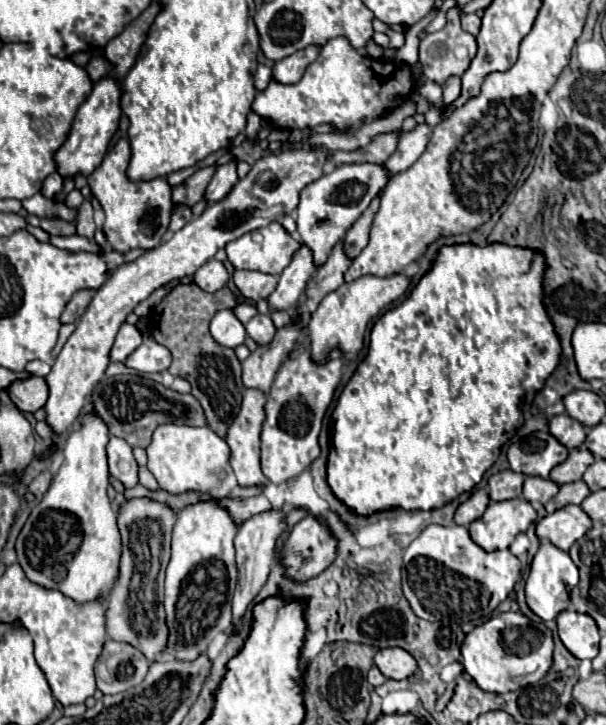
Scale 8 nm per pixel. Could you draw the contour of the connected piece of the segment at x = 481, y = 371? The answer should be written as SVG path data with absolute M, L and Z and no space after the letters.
M503 243L477 247L477 245L451 245L441 247L439 257L433 265L433 269L413 287L409 297L385 311L379 321L371 329L371 341L367 357L357 367L355 375L345 385L337 407L331 415L333 421L333 437L329 447L329 459L327 459L327 483L333 487L333 495L345 503L353 513L369 517L379 511L387 509L403 509L403 511L431 511L447 505L461 493L471 491L485 475L485 471L495 463L499 457L501 447L517 433L517 429L523 425L525 413L529 411L535 393L543 387L545 379L553 373L553 369L559 365L561 345L557 335L553 333L553 325L545 313L545 307L541 305L541 273L545 271L545 259L537 251L521 249L521 247L509 247Z

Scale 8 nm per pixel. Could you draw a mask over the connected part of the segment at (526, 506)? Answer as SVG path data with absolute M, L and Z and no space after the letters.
M525 499L491 501L481 519L469 525L471 539L485 551L507 549L517 533L527 531L527 527L537 519L535 509Z

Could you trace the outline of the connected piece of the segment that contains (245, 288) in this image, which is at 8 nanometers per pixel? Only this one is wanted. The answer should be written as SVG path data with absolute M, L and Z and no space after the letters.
M235 271L233 281L241 295L253 301L267 298L275 290L278 280L275 276L261 271Z

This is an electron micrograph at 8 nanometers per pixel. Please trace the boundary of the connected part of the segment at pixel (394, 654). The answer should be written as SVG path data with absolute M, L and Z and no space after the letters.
M381 649L375 655L375 665L387 679L409 679L417 671L415 659L405 649Z

